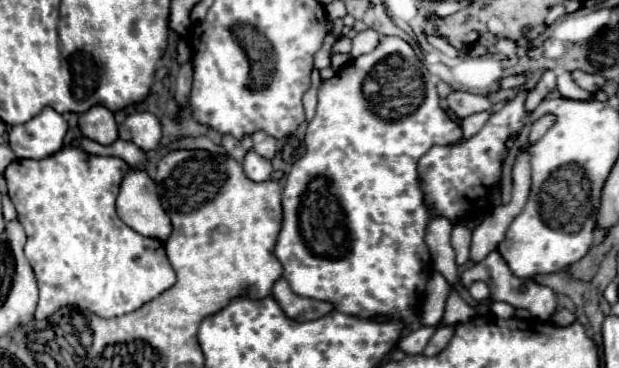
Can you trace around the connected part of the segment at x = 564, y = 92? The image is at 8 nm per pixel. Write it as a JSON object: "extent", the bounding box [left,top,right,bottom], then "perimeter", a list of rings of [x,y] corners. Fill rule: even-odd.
{"extent":[558,71,592,99],"perimeter":[[[568,71],[562,73],[562,75],[558,75],[558,91],[560,91],[560,95],[566,97],[566,99],[590,99],[590,97],[592,97],[588,91],[580,89],[580,87],[572,81],[572,77],[570,77]]]}

